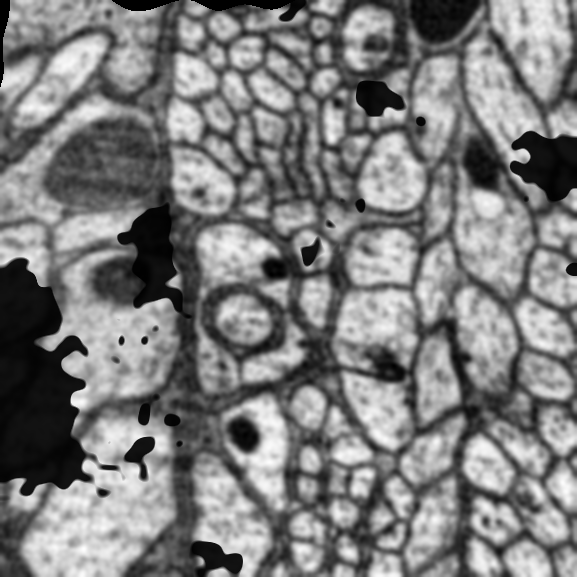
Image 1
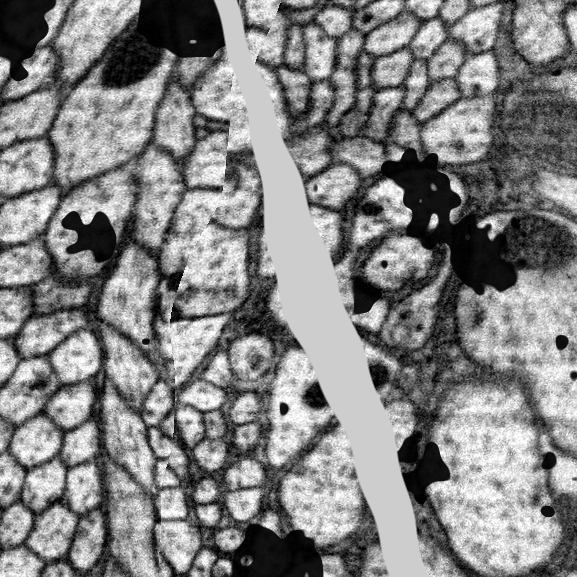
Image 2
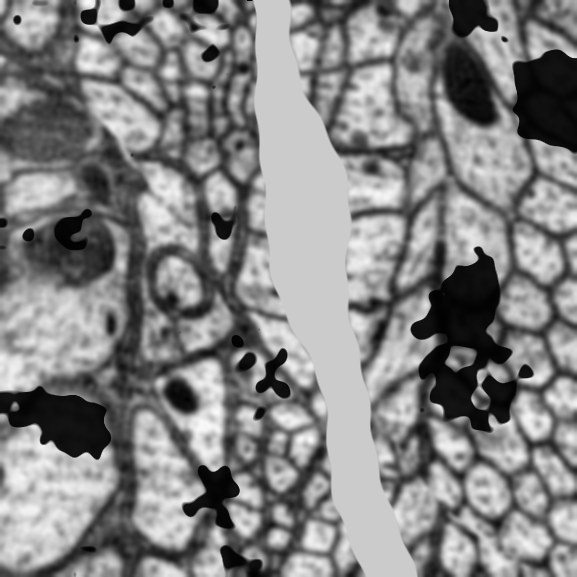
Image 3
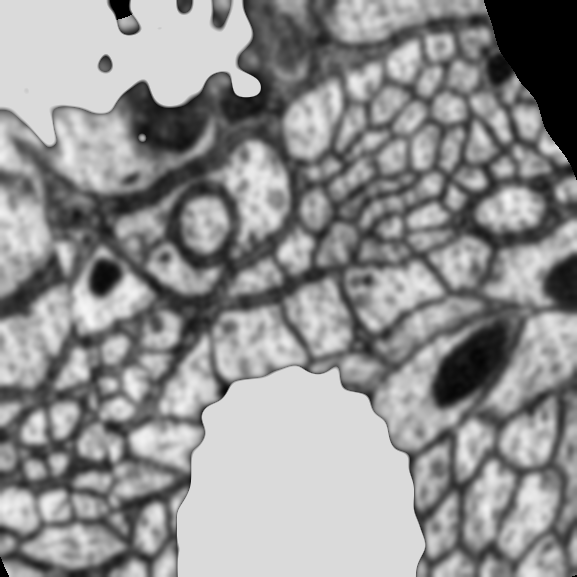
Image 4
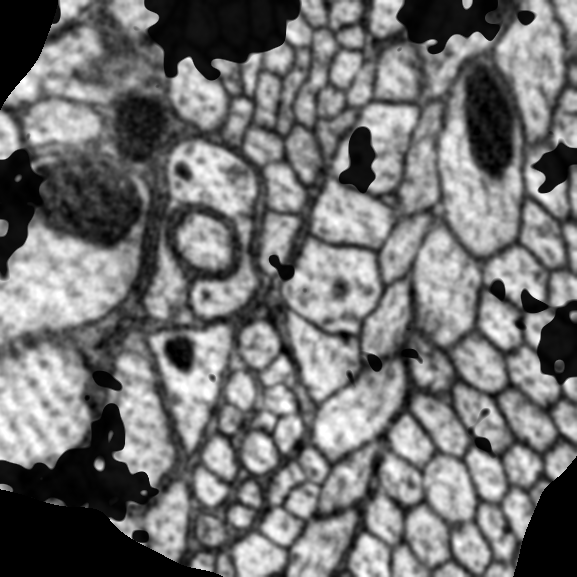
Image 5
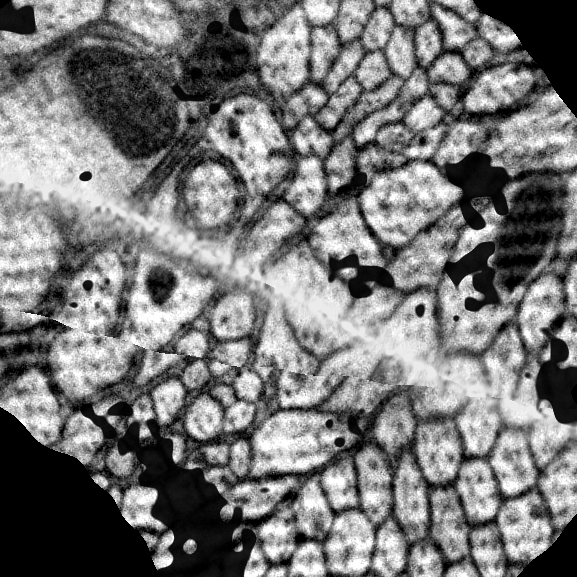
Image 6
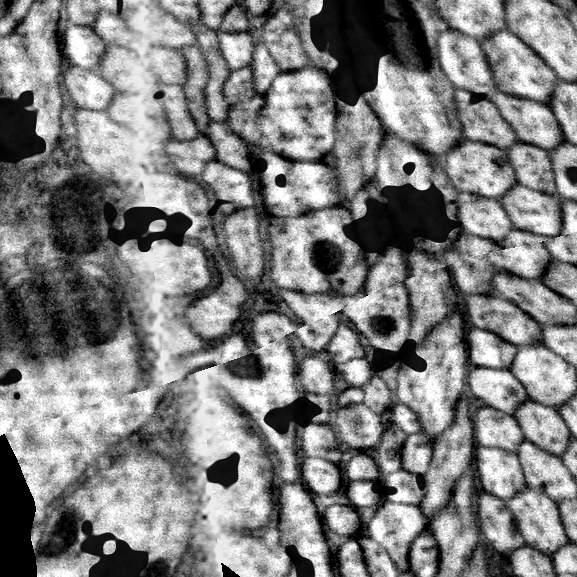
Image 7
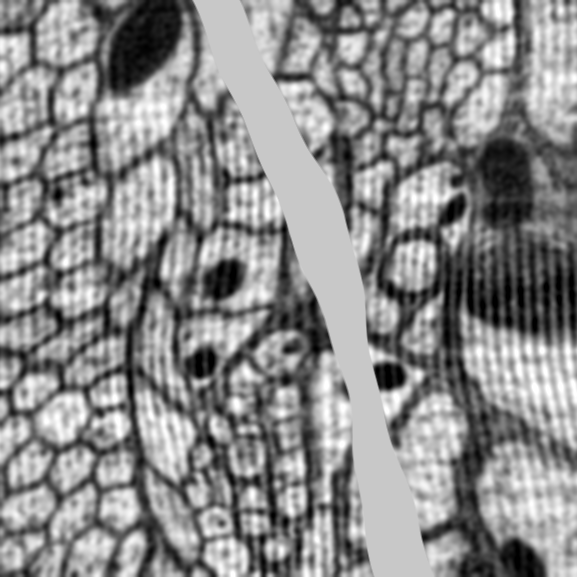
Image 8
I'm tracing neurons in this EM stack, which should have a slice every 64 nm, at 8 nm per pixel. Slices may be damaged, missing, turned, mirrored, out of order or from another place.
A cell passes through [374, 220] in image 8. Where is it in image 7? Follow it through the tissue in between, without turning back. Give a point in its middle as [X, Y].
[241, 230]

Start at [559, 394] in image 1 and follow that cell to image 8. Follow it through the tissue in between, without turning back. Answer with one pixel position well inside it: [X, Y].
[87, 290]

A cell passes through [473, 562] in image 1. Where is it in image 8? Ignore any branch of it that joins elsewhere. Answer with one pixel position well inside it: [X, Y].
[115, 468]

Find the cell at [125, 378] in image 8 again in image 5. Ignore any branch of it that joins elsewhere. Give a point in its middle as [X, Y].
[407, 438]

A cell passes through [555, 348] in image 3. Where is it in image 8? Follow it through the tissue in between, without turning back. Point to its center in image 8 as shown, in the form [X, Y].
[18, 336]

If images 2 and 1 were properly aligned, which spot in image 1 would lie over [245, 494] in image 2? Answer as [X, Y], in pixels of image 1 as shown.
[302, 545]

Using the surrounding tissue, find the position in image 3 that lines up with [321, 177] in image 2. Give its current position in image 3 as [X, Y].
[236, 188]

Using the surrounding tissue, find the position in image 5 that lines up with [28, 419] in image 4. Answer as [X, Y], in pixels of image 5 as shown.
[201, 489]

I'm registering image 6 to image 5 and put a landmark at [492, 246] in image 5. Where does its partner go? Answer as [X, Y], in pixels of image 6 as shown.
[457, 354]

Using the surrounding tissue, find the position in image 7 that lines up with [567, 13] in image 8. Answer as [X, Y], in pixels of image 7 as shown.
[8, 55]

